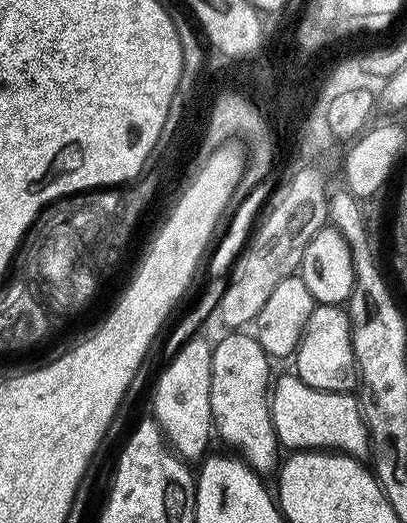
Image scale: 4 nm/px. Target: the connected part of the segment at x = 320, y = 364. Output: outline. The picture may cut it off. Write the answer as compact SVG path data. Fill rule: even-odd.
M315 306L314 312L302 334L302 343L298 346L296 374L304 385L328 393L350 393L359 386L358 362L356 361L356 344L354 331L350 328L352 319L341 306Z

